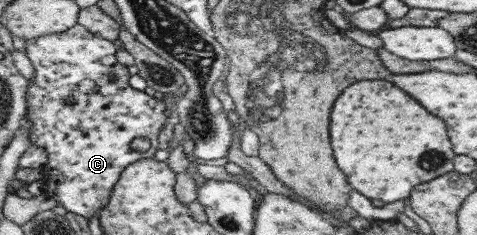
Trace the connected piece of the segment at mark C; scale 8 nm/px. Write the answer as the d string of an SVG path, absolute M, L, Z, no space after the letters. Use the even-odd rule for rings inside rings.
M81 23L63 33L27 39L25 46L26 55L35 68L35 75L28 85L29 139L31 145L43 146L49 154L48 162L42 167L46 182L42 191L55 198L67 211L90 219L109 203L109 195L129 163L155 157L159 149L159 133L167 124L167 105L159 94L131 87L129 66L119 62L115 42L95 35ZM67 97L72 97L73 102L67 103ZM137 137L149 139L150 149L145 152L131 149L131 143Z

